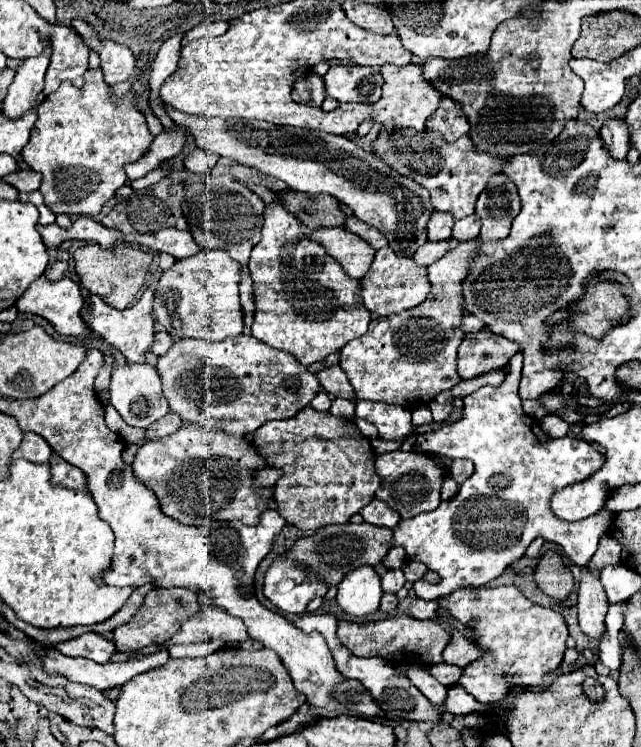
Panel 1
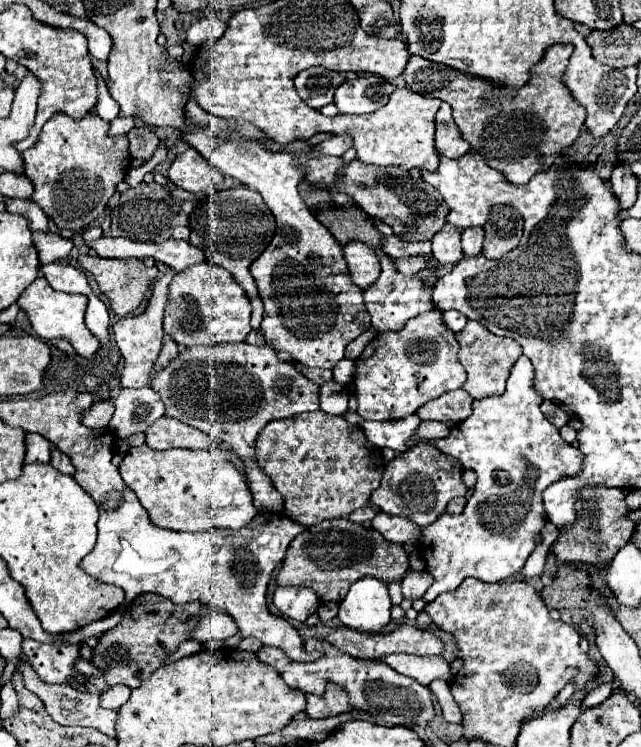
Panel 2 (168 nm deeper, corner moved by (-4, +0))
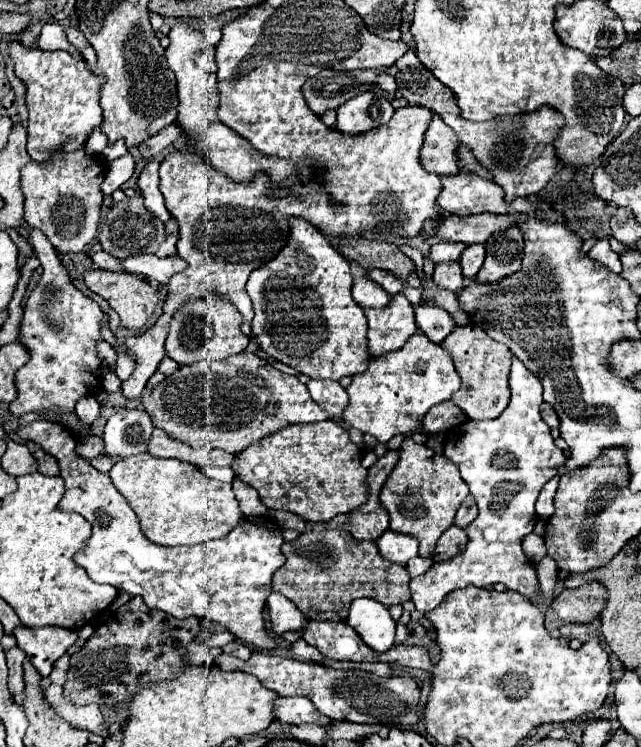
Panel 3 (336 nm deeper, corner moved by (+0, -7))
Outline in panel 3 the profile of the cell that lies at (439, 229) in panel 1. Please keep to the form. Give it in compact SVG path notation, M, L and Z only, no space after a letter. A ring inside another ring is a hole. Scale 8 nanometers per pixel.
M440 262L434 266L434 282L440 288L458 292L466 286L464 276L462 276L462 268L458 262Z

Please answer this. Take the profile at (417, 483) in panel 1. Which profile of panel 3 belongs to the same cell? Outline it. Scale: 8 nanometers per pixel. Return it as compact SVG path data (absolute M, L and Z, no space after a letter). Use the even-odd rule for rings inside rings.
M406 436L406 440L400 446L400 460L398 460L396 468L390 472L390 476L386 478L386 482L384 482L378 498L380 498L380 504L390 514L390 530L414 536L420 542L420 556L432 556L438 538L442 536L444 530L448 530L454 524L456 510L460 508L460 504L462 504L462 500L466 496L468 496L468 486L460 478L458 468L446 456L434 454L424 444L416 444L410 436Z

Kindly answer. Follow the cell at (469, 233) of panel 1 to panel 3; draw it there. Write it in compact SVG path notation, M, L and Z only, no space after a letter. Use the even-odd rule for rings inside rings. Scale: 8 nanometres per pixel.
M482 244L466 246L458 262L460 262L460 266L462 266L462 274L464 274L466 278L474 278L476 272L480 270L482 262L484 262L484 246L482 246Z

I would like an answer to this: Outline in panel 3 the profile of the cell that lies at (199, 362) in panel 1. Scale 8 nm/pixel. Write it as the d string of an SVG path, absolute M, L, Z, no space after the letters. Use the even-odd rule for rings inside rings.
M234 354L224 360L200 360L196 364L180 366L162 384L154 386L142 396L144 410L150 412L156 428L162 428L170 436L196 446L196 448L222 448L230 454L240 454L252 442L278 432L288 424L306 424L326 420L326 412L310 398L308 388L296 378L276 370L268 360L258 354Z

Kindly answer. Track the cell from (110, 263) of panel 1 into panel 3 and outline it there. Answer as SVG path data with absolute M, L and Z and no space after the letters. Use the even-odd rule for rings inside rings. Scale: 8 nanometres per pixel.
M86 270L84 272L84 284L88 286L88 290L92 290L94 294L102 296L120 316L122 326L132 328L132 330L140 330L148 318L154 314L156 304L158 304L158 290L144 280L138 274L128 274L128 272L112 272L112 270Z

